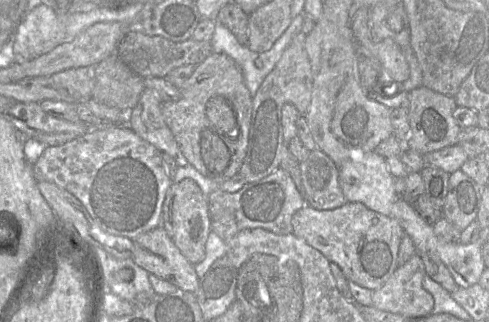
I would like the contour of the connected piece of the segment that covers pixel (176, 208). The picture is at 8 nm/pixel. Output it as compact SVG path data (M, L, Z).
M185 178L178 183L172 183L162 206L160 227L191 264L195 265L203 261L205 244L212 230L207 196L194 180Z

